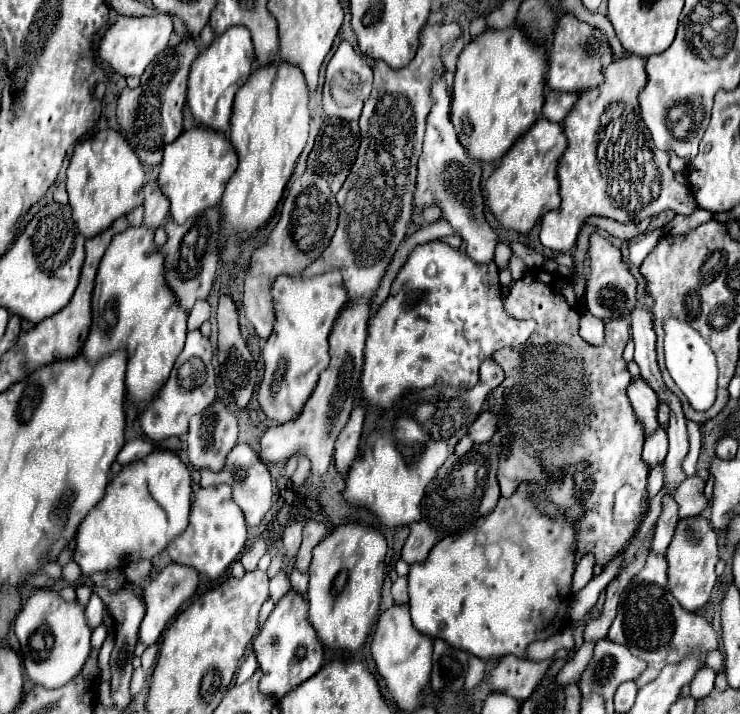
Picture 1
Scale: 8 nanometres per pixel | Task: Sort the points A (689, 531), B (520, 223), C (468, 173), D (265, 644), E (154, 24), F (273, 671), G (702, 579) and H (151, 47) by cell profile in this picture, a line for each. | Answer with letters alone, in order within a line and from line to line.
A G
B
C
D F
E H

